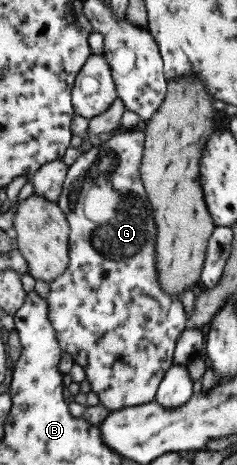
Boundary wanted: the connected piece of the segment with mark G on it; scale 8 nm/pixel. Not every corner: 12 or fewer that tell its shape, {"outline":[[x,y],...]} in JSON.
{"outline":[[141,127],[56,202],[47,316],[110,411],[155,401],[187,315],[160,292]]}

